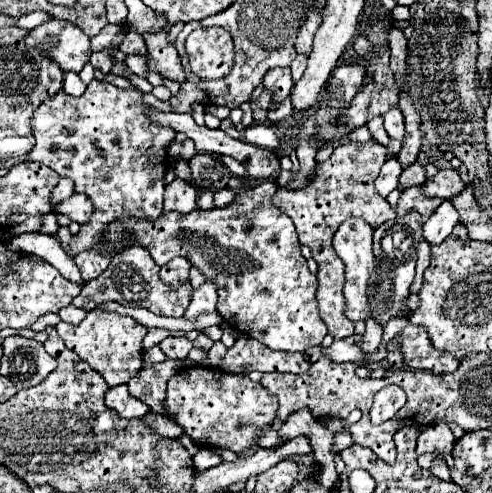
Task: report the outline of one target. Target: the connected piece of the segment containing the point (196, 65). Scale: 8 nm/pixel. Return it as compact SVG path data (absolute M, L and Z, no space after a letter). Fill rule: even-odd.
M202 27L192 31L185 41L190 69L200 79L222 79L234 67L232 35L222 27ZM198 43L204 43L198 51Z

